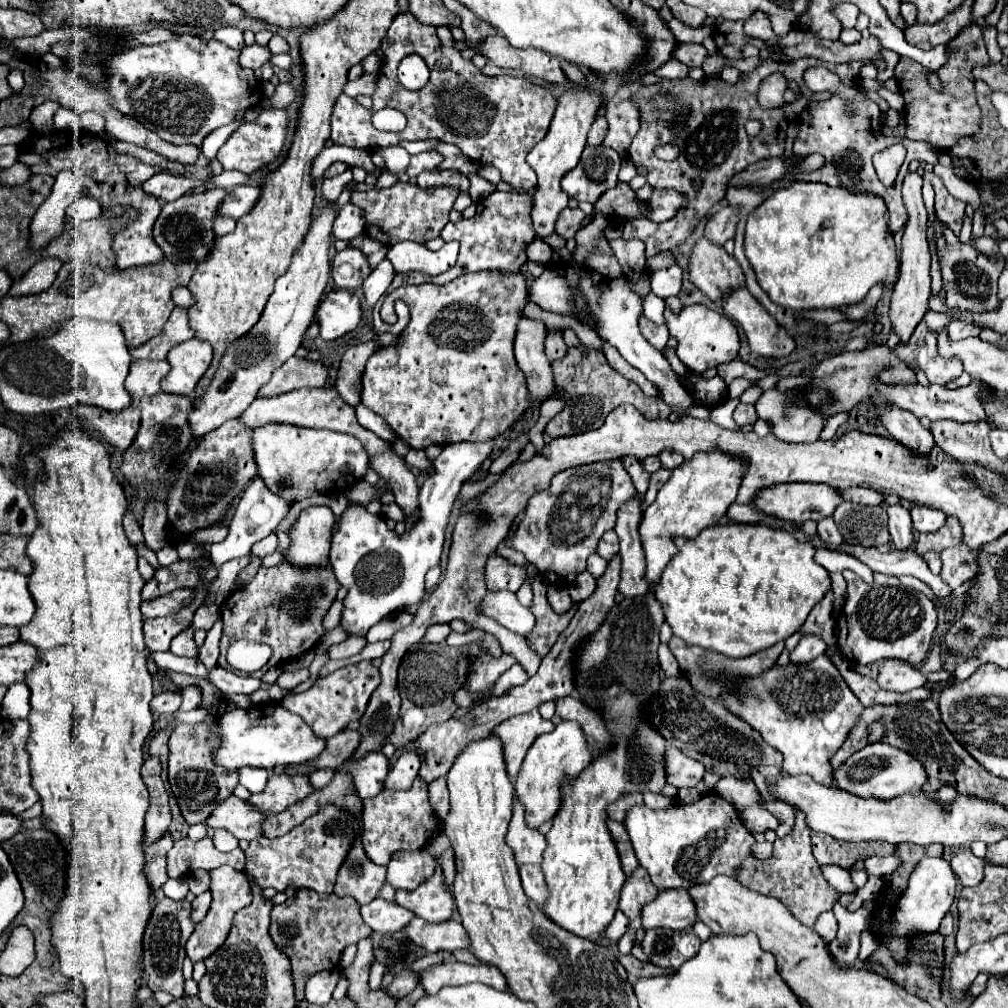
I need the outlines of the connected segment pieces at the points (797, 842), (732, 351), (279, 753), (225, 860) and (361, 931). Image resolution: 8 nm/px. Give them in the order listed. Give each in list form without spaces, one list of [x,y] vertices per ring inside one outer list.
[[[801,813],[795,815],[795,829],[785,839],[775,839],[773,855],[765,861],[747,859],[743,863],[739,883],[751,891],[763,893],[767,897],[777,897],[785,903],[785,907],[807,927],[813,929],[819,913],[829,911],[837,901],[839,893],[823,879],[819,865],[811,851],[811,829],[805,825],[805,817]]]
[[[689,305],[683,307],[679,315],[665,311],[667,327],[673,337],[677,337],[677,357],[685,363],[687,369],[695,373],[703,373],[709,367],[717,367],[721,363],[729,363],[739,355],[739,333],[735,325],[721,313],[705,307],[705,305]]]
[[[279,703],[233,709],[221,715],[213,729],[221,735],[221,747],[215,753],[215,761],[229,771],[241,767],[273,769],[275,765],[299,765],[313,761],[325,749],[325,739],[317,737],[301,717],[285,711]]]
[[[209,837],[201,841],[181,839],[173,845],[173,849],[167,853],[167,871],[169,877],[183,877],[187,873],[193,873],[197,869],[215,869],[221,865],[231,865],[239,871],[245,869],[245,853],[243,849],[233,849],[229,853],[221,853]]]
[[[297,889],[297,893],[285,903],[273,907],[271,937],[291,959],[297,1005],[305,999],[305,981],[313,973],[337,969],[343,949],[371,935],[371,929],[369,925],[365,925],[359,909],[361,905],[353,901],[353,897],[337,897],[333,893],[319,895],[311,889]]]

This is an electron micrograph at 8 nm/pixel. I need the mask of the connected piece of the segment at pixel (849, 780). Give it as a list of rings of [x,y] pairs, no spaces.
[[[871,743],[859,749],[841,765],[841,769],[833,771],[833,775],[841,789],[855,793],[859,797],[877,797],[877,799],[893,799],[903,793],[921,793],[927,781],[925,767],[915,757],[887,743]]]

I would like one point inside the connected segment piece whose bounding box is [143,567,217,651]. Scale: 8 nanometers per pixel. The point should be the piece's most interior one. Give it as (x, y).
(158, 632)

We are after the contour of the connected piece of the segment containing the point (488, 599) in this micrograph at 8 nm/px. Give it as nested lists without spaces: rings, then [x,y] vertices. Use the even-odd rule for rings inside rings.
[[[487,591],[481,607],[479,607],[487,617],[495,619],[499,625],[507,627],[513,633],[519,633],[523,637],[527,637],[533,631],[535,625],[535,617],[529,609],[525,609],[517,597],[509,591]]]

